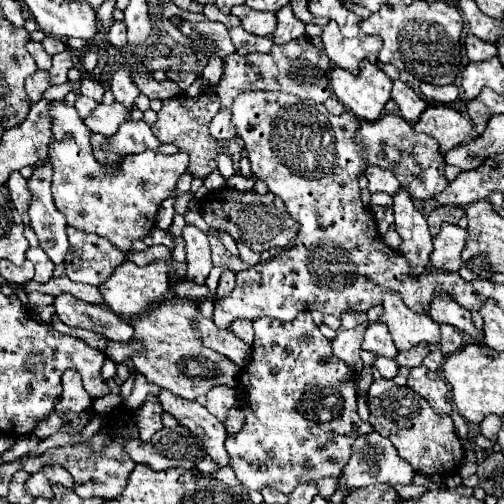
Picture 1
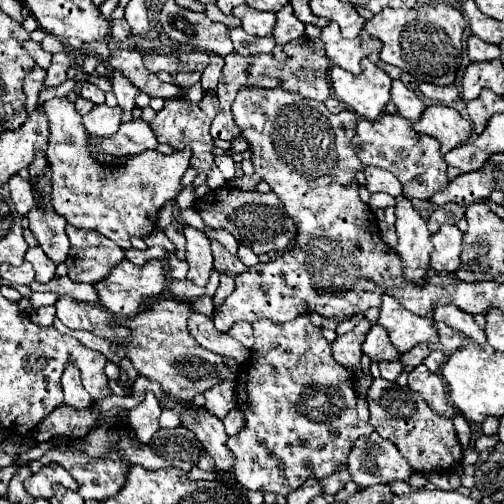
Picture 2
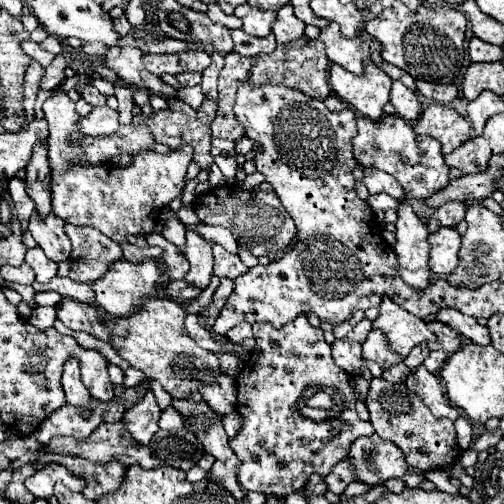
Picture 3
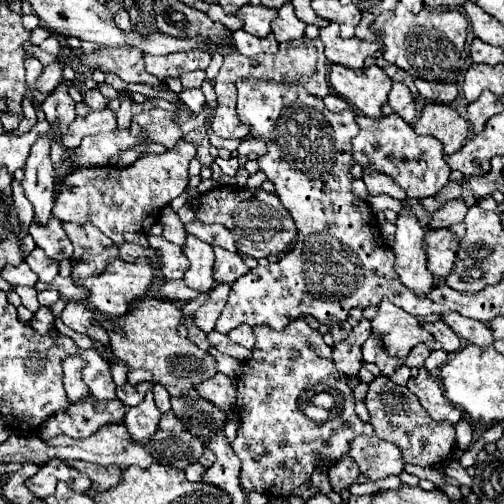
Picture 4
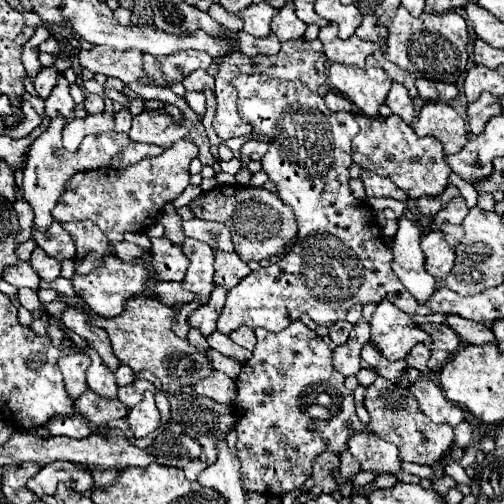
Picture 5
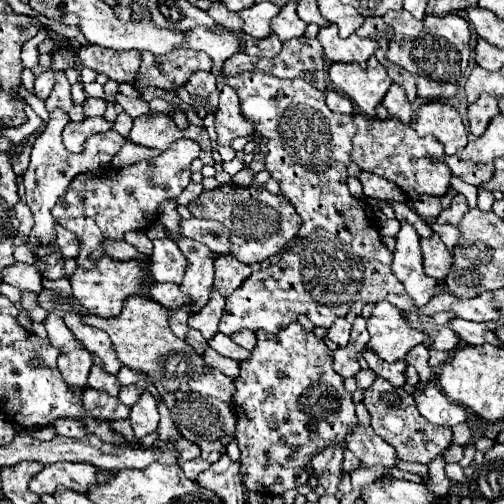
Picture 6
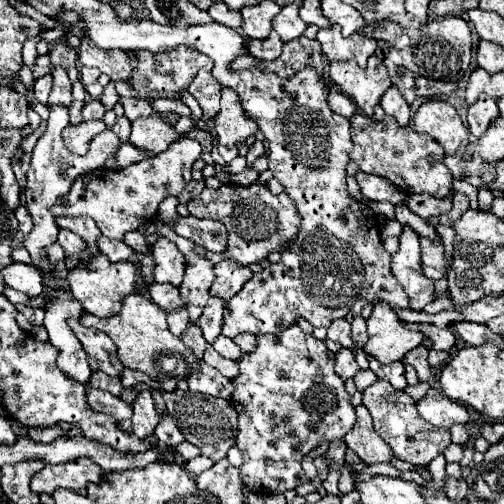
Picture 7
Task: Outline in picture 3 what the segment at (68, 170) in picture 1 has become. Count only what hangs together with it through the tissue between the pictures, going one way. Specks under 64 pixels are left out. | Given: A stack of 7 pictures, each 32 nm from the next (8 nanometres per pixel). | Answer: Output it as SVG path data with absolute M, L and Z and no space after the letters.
M56 90L54 96L50 96L44 106L44 116L50 124L50 136L48 136L48 158L52 166L52 212L62 218L64 222L76 224L76 226L92 226L98 228L102 234L106 234L110 240L116 244L124 246L128 244L126 236L136 234L136 236L146 236L152 232L152 228L158 224L158 216L164 206L168 206L174 198L178 198L186 186L186 170L188 164L194 156L194 148L184 144L176 150L170 150L168 154L156 154L156 152L140 152L134 156L132 164L122 168L122 166L112 166L112 164L102 164L102 166L92 166L82 160L82 142L78 144L68 144L68 136L76 134L76 122L78 122L78 112L74 110L74 102L68 98L66 92Z

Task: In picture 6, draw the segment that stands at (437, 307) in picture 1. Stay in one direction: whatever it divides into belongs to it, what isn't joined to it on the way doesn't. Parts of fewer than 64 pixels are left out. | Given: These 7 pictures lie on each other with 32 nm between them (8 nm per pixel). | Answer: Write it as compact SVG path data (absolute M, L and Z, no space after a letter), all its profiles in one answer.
M454 318L448 322L448 326L470 346L480 346L484 342L490 342L494 346L502 346L502 342L498 340L498 336L486 326L486 324L476 324L476 322L468 322L462 318Z

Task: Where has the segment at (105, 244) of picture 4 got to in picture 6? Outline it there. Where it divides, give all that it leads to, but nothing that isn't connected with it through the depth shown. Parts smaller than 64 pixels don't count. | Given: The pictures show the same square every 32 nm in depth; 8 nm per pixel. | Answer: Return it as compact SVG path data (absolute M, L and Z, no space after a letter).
M72 218L72 220L58 220L60 226L64 226L66 230L74 232L80 238L80 254L76 258L78 268L92 268L94 262L104 256L102 250L102 232L96 226L96 222L92 218Z

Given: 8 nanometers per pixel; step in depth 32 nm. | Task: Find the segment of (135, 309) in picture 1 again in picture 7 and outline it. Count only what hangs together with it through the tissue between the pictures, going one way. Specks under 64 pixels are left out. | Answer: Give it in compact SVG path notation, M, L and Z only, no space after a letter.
M102 254L92 258L88 264L78 264L74 270L68 272L66 280L68 280L68 286L72 290L72 294L82 302L84 310L88 314L94 314L94 316L112 316L116 312L120 312L120 306L122 306L122 298L136 292L136 280L138 280L138 268L136 264L132 262L110 262L108 258L104 258Z

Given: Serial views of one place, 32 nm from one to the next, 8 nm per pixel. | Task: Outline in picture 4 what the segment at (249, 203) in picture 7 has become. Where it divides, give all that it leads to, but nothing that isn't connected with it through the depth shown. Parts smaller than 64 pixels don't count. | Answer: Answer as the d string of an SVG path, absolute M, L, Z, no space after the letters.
M216 186L214 190L196 196L190 202L190 208L202 222L222 222L232 232L238 252L256 260L288 250L292 238L296 236L296 226L290 212L282 206L276 194L262 188L250 190L242 186Z

